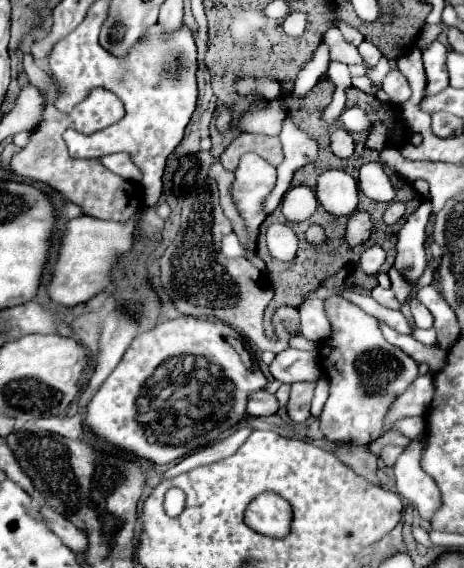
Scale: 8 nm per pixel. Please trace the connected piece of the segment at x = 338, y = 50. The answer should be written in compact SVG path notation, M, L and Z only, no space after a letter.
M333 25L329 27L329 31L323 35L323 43L329 45L330 62L338 61L347 63L347 65L355 65L355 63L363 65L363 59L361 59L357 47L347 43L337 27L333 27Z

